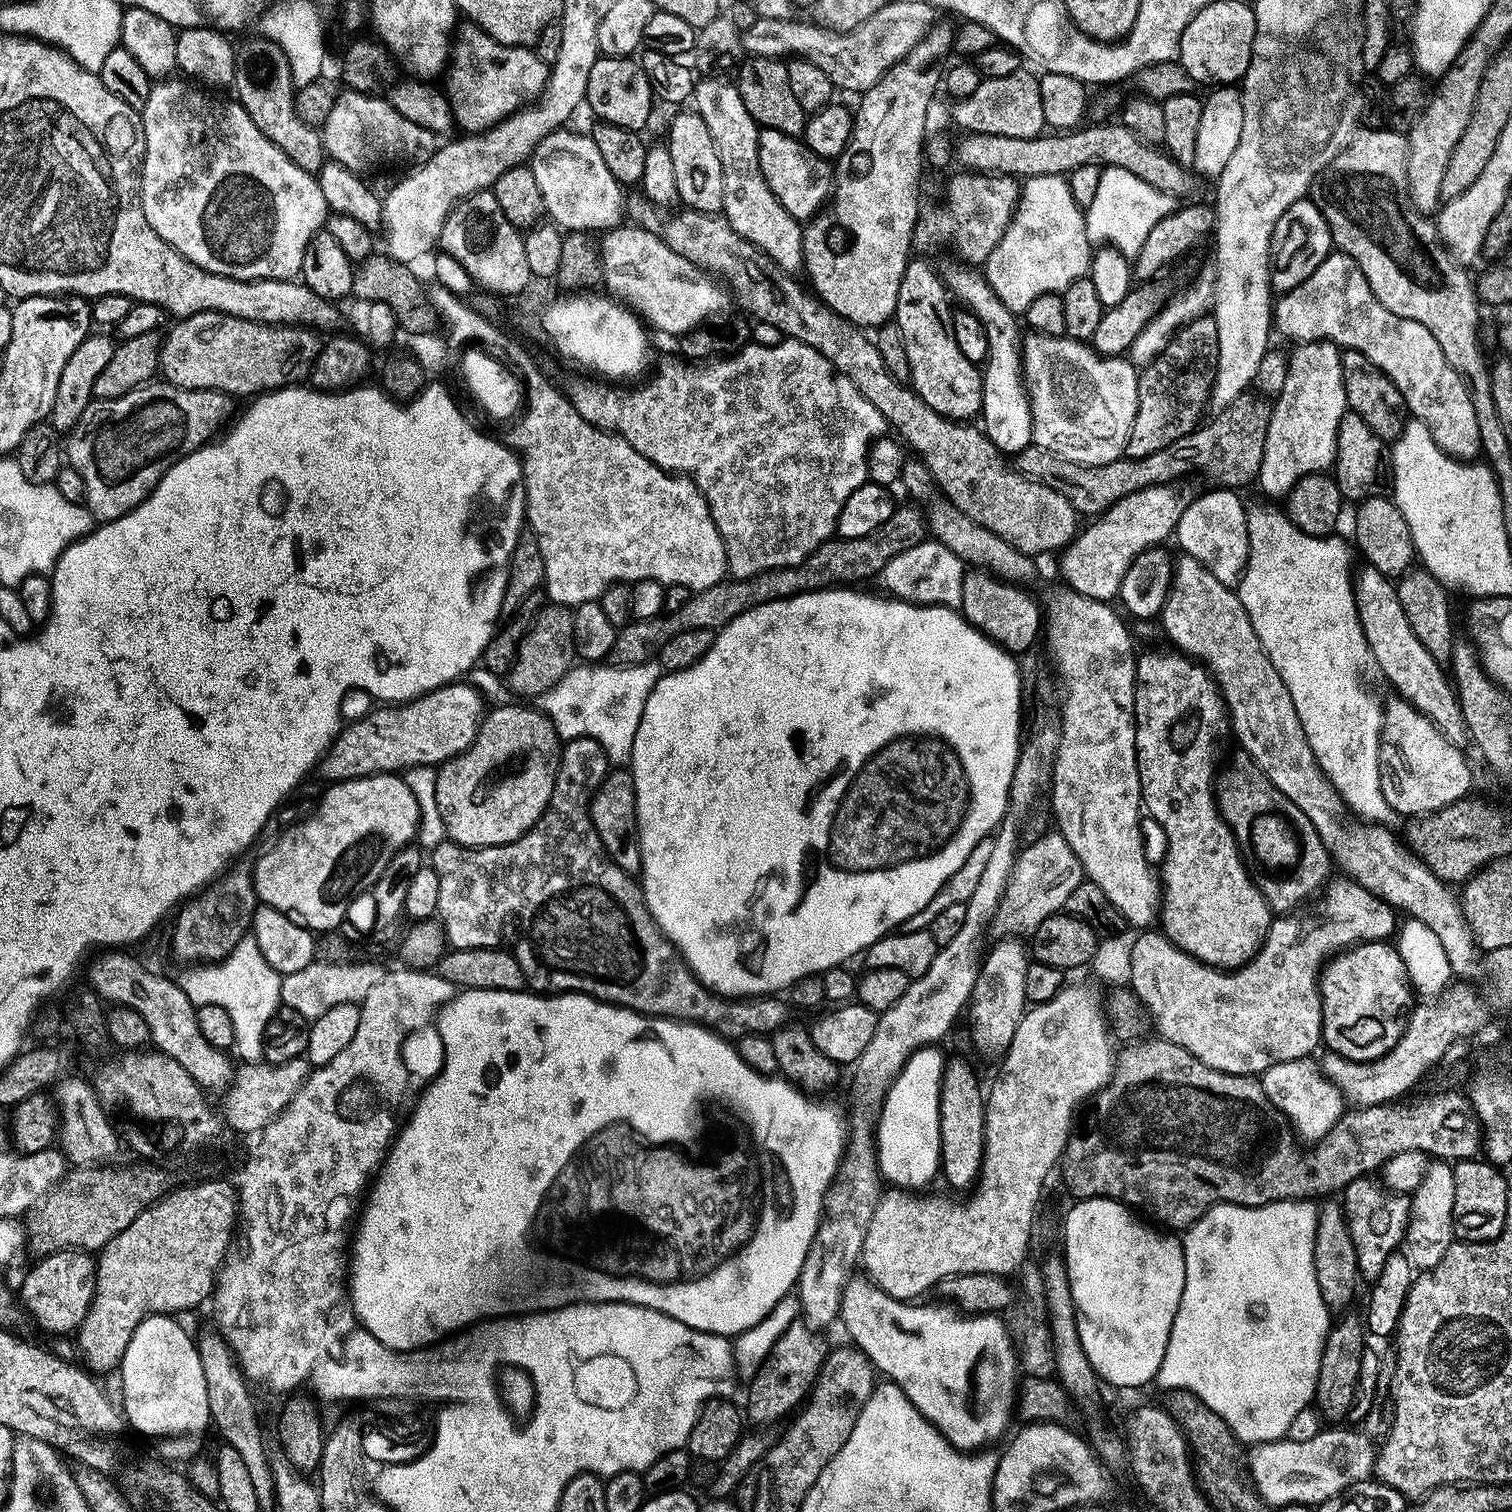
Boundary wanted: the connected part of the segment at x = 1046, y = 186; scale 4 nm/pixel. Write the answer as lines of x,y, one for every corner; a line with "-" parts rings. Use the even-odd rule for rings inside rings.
1030,176
1023,181
1020,188
1020,199
1014,209
1012,221
1008,224
1008,231
1004,233
1000,247
994,253
996,265
986,272
988,282
994,294
1014,314
1027,313
1028,307
1039,296
1046,296
1051,292
1063,294
1079,276
1087,276
1094,257
1094,245
1087,238
1087,222
1085,209
1074,202
1074,194
1070,194
1067,179
1061,176

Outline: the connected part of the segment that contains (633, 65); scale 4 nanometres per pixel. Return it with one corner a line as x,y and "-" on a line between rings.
601,55
590,66
590,78
586,81
584,95
586,108
596,115
597,121
613,124
627,132
643,133
648,119
652,116
652,84
648,81
644,68
635,59
627,56

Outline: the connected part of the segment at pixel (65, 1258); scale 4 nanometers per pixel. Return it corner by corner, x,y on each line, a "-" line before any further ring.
67,1249
55,1252
52,1255
45,1255
37,1259
37,1264
24,1276
24,1285
18,1288
18,1296
22,1301
29,1317
34,1321
38,1329
45,1328
48,1332
70,1332
79,1329
84,1321
88,1308
92,1303
96,1290
96,1260
91,1253
81,1249

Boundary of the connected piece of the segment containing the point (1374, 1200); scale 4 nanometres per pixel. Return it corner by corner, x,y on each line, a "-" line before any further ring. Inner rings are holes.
1365,1174
1354,1178
1342,1189
1342,1205
1348,1221
1350,1239
1357,1252
1357,1270
1368,1282
1375,1282
1386,1266
1386,1258
1403,1245
1408,1234
1408,1220
1412,1217
1412,1201
1403,1192
1393,1192
1379,1179

